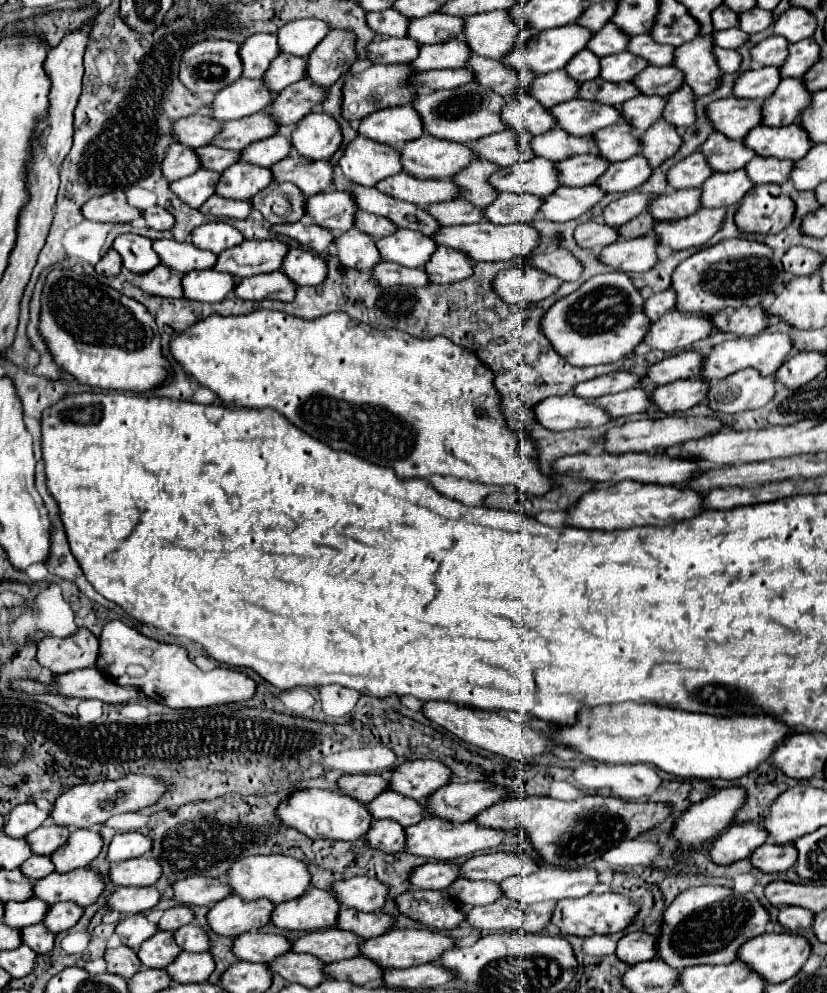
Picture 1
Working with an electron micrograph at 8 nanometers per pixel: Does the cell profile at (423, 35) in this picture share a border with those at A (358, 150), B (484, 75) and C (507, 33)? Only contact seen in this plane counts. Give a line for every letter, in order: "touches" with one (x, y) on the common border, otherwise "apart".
A: apart
B: apart
C: touches (463, 28)

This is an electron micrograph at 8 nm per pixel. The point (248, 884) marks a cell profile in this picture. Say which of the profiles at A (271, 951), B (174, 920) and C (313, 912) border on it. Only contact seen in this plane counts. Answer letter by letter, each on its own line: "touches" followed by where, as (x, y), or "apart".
A: apart
B: apart
C: touches (292, 898)

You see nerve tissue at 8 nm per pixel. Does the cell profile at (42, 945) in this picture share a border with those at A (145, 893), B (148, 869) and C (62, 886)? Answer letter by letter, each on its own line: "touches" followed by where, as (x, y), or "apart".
A: apart
B: apart
C: apart

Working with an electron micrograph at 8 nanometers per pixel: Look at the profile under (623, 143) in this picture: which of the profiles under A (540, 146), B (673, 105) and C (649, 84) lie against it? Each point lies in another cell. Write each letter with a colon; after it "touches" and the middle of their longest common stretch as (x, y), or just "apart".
A: touches (594, 143)
B: apart
C: apart

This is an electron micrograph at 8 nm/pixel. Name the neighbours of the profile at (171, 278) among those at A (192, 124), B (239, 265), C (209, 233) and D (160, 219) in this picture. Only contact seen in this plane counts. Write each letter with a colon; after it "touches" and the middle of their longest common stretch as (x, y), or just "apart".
A: apart
B: apart
C: apart
D: apart

